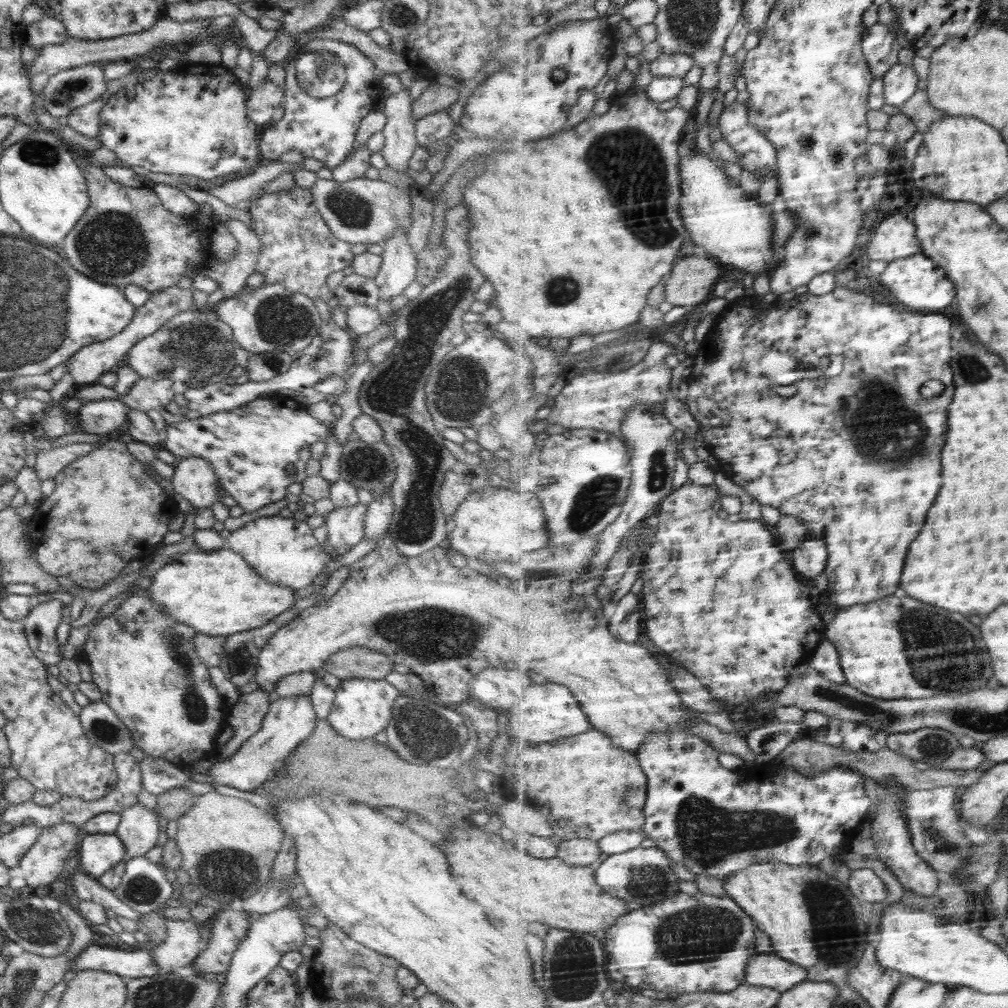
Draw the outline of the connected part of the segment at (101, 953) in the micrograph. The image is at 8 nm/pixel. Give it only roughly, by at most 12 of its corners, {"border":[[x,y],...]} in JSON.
{"border":[[91,944],[71,970],[103,970],[123,979],[159,973],[147,950]]}

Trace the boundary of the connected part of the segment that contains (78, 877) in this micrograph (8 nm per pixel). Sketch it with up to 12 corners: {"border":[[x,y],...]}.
{"border":[[72,876],[72,889],[81,900],[112,910],[136,922],[142,914],[120,902],[96,878]]}

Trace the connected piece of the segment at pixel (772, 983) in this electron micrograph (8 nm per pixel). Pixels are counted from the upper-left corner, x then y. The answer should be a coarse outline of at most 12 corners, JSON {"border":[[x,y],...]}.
{"border":[[758,953],[745,984],[783,993],[801,985],[809,970],[776,953]]}

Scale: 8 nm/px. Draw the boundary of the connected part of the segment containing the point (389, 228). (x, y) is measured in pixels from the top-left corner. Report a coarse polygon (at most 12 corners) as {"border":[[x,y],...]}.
{"border":[[360,177],[310,189],[332,234],[382,244],[412,224],[408,188]]}

